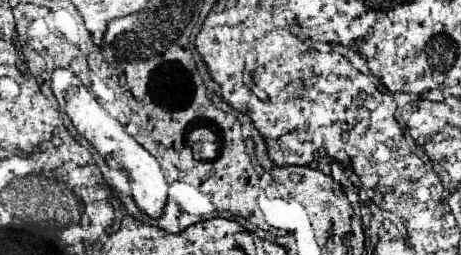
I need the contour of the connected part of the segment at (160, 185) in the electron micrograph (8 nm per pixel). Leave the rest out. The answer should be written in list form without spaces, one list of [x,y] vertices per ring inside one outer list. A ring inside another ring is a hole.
[[[57,69],[53,73],[53,83],[51,89],[55,93],[55,99],[59,101],[59,107],[67,113],[67,117],[71,119],[71,123],[75,125],[75,129],[103,155],[103,159],[107,161],[109,167],[113,169],[123,169],[129,175],[129,183],[131,183],[131,197],[137,203],[137,207],[149,215],[151,219],[157,219],[163,215],[165,203],[167,203],[167,179],[157,163],[157,159],[145,151],[123,127],[117,119],[113,119],[93,97],[93,93],[79,81],[79,77],[75,77],[69,69]]]

